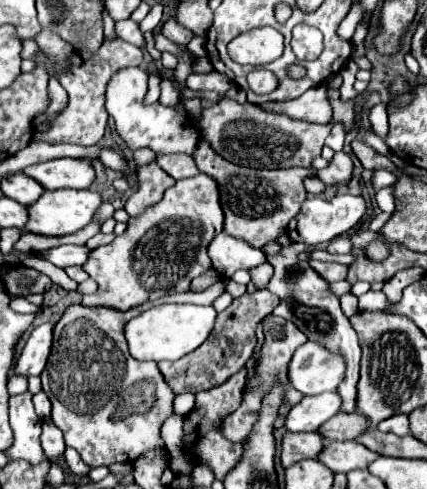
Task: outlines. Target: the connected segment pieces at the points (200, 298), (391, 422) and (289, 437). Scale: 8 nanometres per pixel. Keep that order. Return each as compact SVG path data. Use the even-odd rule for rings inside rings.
M219 280L207 290L200 293L188 290L183 293L183 304L192 303L202 306L212 305L215 299L224 292L225 283L226 282Z
M393 415L391 419L385 419L377 425L379 431L395 433L395 435L407 435L409 433L409 419L407 415Z
M285 433L281 449L281 463L289 467L301 459L315 457L323 449L323 437L319 433Z

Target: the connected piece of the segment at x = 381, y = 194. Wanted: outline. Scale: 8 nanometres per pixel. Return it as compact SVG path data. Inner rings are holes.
M393 185L379 190L375 194L376 202L383 212L392 213L395 210L395 200L393 197Z

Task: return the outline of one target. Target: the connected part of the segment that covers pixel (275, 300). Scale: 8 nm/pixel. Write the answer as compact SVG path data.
M265 289L245 293L237 299L233 299L233 303L215 317L213 335L207 339L207 343L203 343L203 347L191 351L191 355L185 355L183 359L179 359L175 363L171 363L171 361L157 363L161 375L163 375L165 383L171 387L171 391L175 395L181 395L181 393L197 395L201 391L221 385L231 375L235 375L239 369L243 369L245 363L249 361L249 357L253 355L253 349L257 347L255 329L259 325L259 319L263 315L271 313L277 305L279 305L279 297Z

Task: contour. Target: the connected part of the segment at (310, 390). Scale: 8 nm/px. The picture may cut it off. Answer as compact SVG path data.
M307 341L299 347L289 363L291 385L303 395L335 391L337 383L343 381L343 371L343 359L323 351L315 341Z

